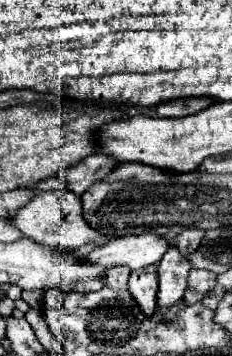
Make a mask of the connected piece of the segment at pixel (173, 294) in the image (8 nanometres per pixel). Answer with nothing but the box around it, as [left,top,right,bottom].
[159,247,193,305]

